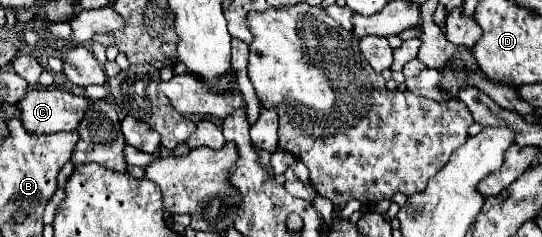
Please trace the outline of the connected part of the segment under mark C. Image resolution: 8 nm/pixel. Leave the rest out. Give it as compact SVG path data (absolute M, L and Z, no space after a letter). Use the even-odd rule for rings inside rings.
M32 89L22 97L22 101L16 103L20 115L18 121L22 127L30 133L58 133L58 131L76 131L78 121L86 113L88 99L76 97L74 93L60 91L60 89Z

